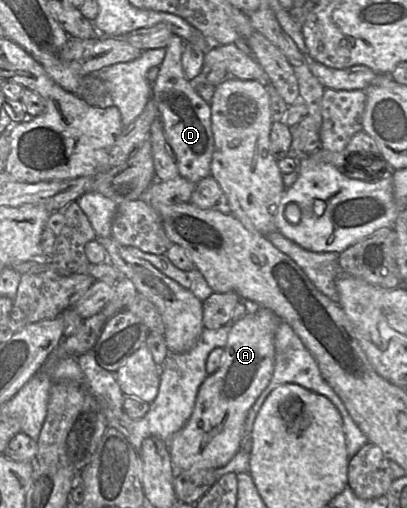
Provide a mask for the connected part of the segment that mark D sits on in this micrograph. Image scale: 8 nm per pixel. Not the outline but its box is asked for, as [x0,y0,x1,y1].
[151,34,214,184]

